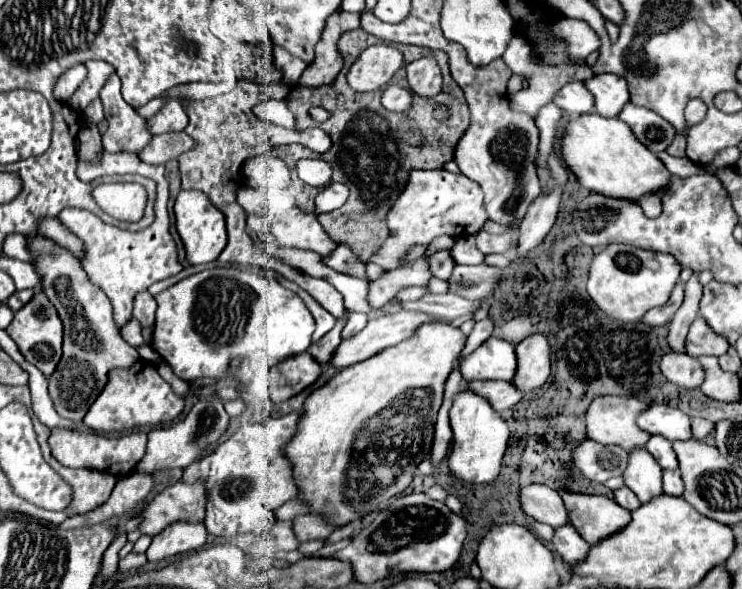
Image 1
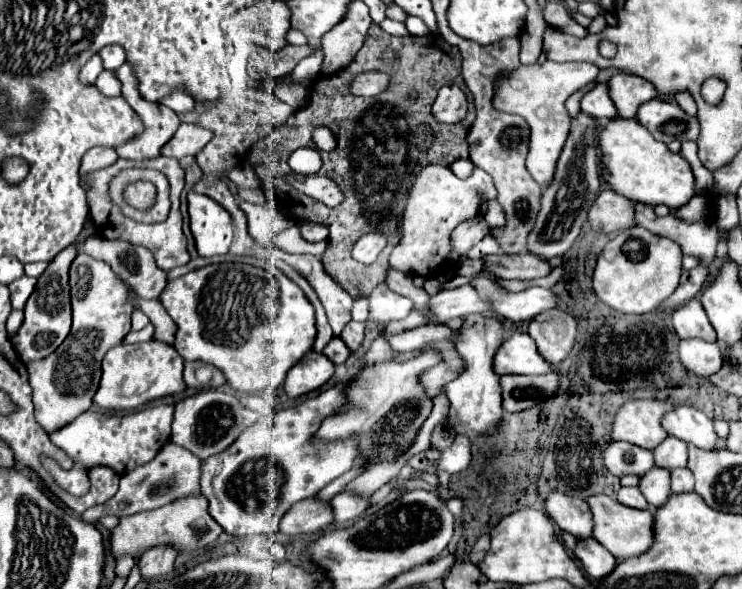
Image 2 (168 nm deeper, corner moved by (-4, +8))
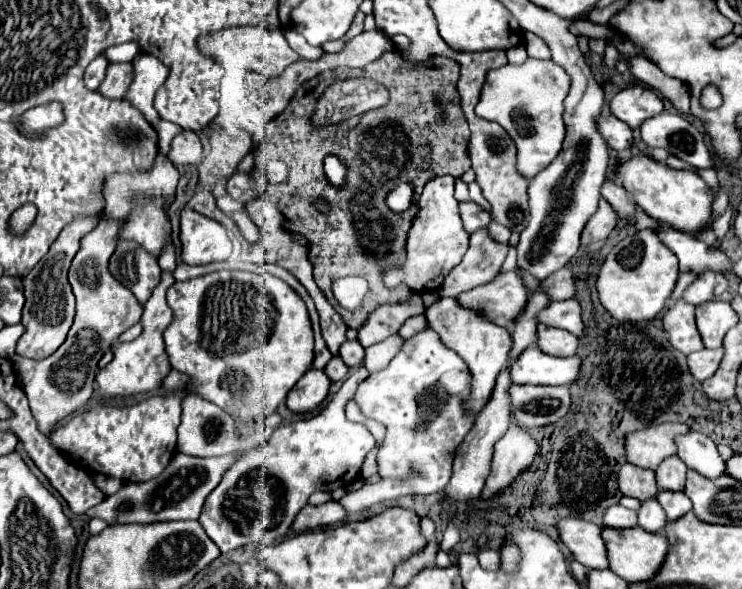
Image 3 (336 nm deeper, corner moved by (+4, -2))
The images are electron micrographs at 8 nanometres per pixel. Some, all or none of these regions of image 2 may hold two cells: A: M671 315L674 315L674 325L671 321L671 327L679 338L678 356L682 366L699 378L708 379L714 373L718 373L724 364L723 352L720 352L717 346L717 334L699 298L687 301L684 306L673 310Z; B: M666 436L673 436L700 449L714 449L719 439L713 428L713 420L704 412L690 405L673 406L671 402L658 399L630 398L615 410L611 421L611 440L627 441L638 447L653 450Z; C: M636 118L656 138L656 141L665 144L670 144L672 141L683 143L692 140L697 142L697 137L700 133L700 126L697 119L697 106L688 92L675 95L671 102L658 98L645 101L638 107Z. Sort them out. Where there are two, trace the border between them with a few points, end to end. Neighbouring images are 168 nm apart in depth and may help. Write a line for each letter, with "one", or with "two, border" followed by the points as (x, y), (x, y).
A: two, border (679, 340), (697, 337), (710, 342), (716, 342)
B: two, border (673, 407), (660, 417), (660, 426), (667, 435)
C: two, border (673, 101), (688, 114), (696, 117)

